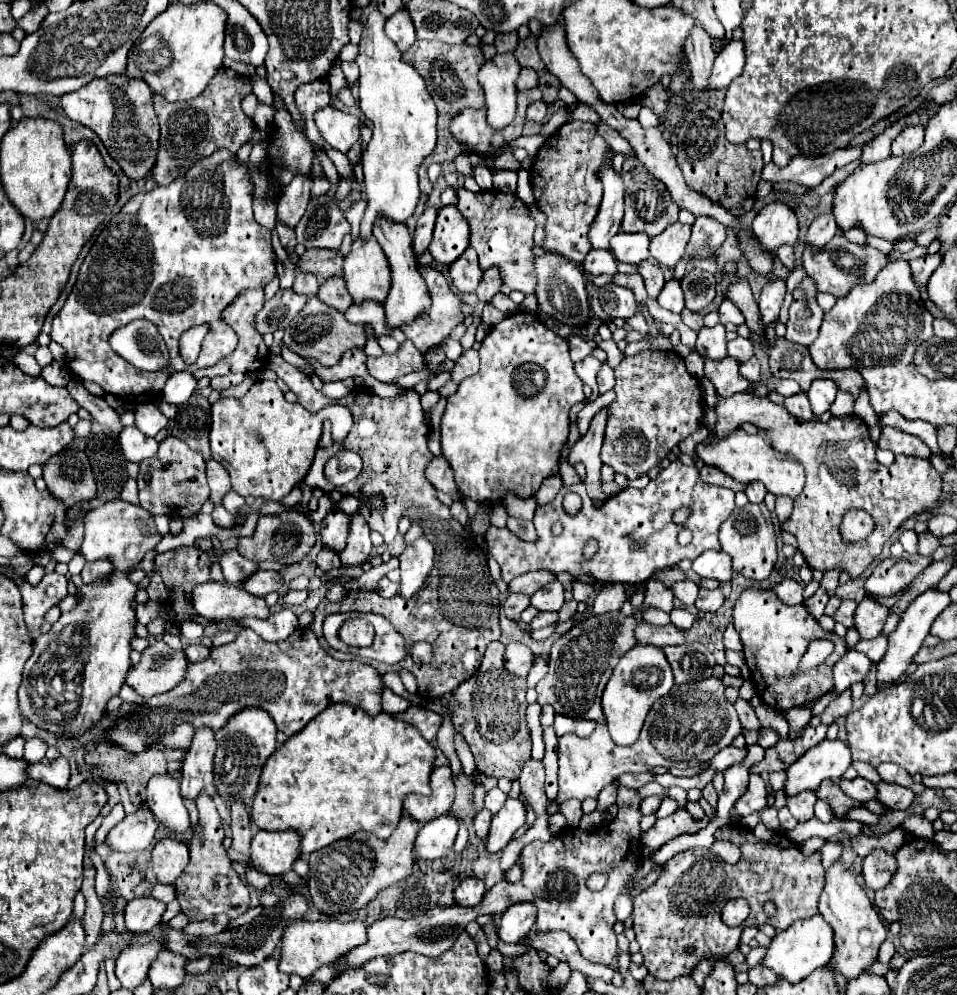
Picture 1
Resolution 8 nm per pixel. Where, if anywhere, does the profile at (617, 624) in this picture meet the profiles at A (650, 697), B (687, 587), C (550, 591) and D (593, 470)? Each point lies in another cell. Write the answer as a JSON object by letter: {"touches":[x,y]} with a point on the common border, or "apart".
{"A":{"touches":[609,678]},"B":"apart","C":"apart","D":"apart"}

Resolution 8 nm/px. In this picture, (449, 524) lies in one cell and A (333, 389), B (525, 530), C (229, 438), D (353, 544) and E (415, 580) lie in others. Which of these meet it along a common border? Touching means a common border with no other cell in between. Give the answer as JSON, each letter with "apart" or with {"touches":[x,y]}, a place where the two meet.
{"A":{"touches":[335,399]},"B":"apart","C":{"touches":[311,464]},"D":{"touches":[365,519]},"E":{"touches":[427,574]}}

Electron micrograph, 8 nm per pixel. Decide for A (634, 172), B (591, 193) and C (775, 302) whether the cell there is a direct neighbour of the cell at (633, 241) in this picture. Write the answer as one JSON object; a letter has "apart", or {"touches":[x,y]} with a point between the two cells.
{"A":{"touches":[636,231]},"B":"apart","C":"apart"}

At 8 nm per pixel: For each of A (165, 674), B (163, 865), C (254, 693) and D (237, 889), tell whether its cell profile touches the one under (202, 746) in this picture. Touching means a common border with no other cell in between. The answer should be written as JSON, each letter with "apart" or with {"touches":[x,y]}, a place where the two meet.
{"A":"apart","B":"apart","C":{"touches":[194,733]},"D":{"touches":[200,793]}}

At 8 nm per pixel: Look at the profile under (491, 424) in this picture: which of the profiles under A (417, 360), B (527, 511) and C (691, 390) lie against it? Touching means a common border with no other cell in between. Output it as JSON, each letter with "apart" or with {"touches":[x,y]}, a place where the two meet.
{"A":"apart","B":{"touches":[516,496]},"C":"apart"}

